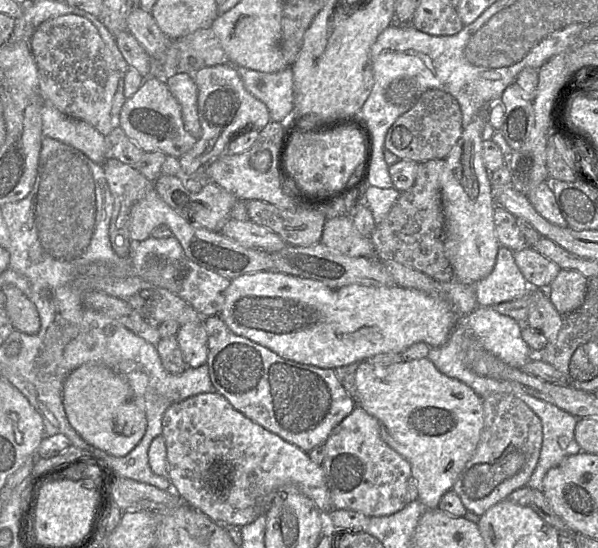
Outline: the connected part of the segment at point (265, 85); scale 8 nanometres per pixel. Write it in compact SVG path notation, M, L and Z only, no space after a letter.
M238 65L234 67L246 90L266 105L271 121L284 123L294 113L292 67L276 73L255 71Z

